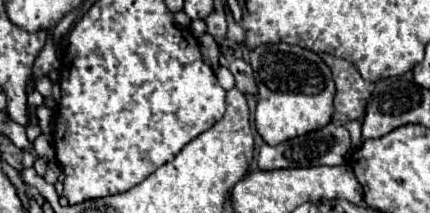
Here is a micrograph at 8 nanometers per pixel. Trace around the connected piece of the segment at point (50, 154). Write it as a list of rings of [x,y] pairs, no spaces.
[[[41,134],[33,142],[33,148],[37,155],[48,162],[55,160],[55,150],[52,150],[54,147],[50,142],[52,142],[51,137],[46,134]]]

